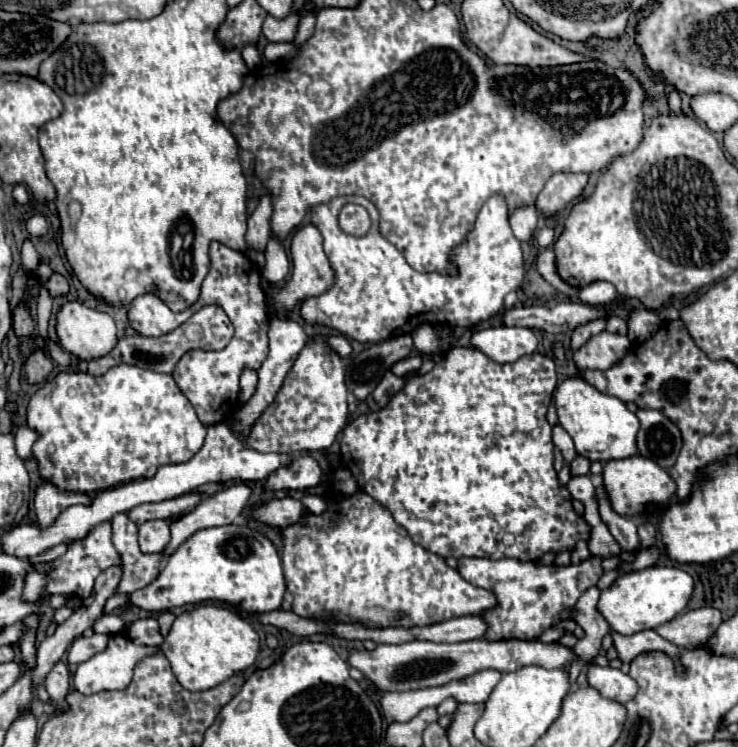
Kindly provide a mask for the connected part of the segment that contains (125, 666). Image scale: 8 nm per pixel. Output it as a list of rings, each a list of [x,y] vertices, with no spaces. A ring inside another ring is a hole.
[[[115,633],[115,635],[109,635],[109,643],[105,647],[105,651],[93,655],[93,659],[87,659],[85,663],[79,663],[75,675],[73,675],[73,685],[79,693],[83,695],[93,695],[93,693],[99,693],[99,691],[111,691],[111,689],[125,689],[129,683],[131,683],[131,677],[133,677],[133,667],[149,657],[149,655],[155,655],[155,653],[161,653],[159,647],[145,647],[145,645],[137,645],[133,643],[127,635],[123,633]]]

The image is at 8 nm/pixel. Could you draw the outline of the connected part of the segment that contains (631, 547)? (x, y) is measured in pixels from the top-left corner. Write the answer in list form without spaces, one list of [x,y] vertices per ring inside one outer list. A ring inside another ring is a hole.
[[[603,485],[597,487],[597,499],[599,499],[599,513],[601,513],[601,519],[605,521],[605,525],[609,527],[611,535],[617,539],[617,543],[621,545],[623,551],[641,551],[641,543],[639,543],[639,537],[637,537],[637,527],[633,521],[627,521],[623,519],[621,515],[617,515],[611,505],[609,505],[609,499],[607,499],[607,491]]]

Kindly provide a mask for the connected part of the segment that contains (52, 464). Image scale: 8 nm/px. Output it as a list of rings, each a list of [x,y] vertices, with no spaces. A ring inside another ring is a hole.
[[[127,363],[111,367],[99,377],[81,371],[61,371],[31,395],[27,403],[27,425],[39,435],[33,445],[33,457],[41,479],[71,493],[105,491],[135,479],[149,479],[161,465],[191,459],[201,449],[207,433],[207,427],[197,419],[193,405],[171,375],[157,375],[157,371],[145,371]]]

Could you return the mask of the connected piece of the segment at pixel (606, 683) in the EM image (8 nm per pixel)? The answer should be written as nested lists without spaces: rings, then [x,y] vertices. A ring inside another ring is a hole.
[[[595,663],[589,665],[589,685],[597,689],[603,697],[619,701],[623,705],[637,693],[637,683],[621,669],[599,667]]]

